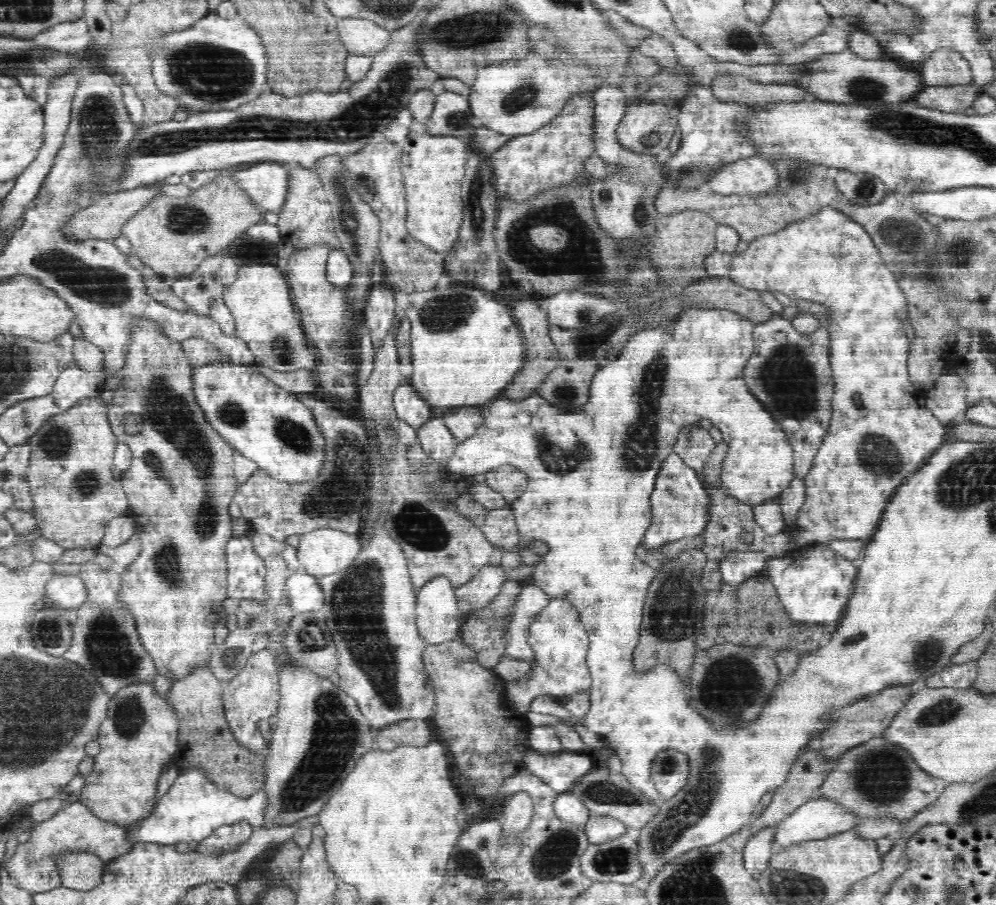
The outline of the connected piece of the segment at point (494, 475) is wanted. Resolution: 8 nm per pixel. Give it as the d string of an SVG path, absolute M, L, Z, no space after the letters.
M509 463L487 471L485 475L487 486L504 495L509 503L527 488L528 475Z

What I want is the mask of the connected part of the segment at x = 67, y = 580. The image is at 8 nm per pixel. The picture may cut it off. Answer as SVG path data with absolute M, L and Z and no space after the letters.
M52 573L44 584L46 598L52 600L54 606L64 612L76 609L84 602L84 583L76 574Z

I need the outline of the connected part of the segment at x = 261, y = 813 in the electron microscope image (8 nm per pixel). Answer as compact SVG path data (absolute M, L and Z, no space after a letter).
M192 769L190 773L182 773L175 783L169 787L156 803L155 809L147 816L135 830L124 832L124 844L128 843L156 843L174 844L181 842L203 841L208 838L218 826L247 820L253 828L266 826L267 816L270 814L269 786L265 784L248 798L240 799L230 793L222 793L208 784L208 779Z

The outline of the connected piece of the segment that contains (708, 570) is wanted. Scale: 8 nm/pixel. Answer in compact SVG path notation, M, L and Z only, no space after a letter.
M719 490L709 491L711 495L711 511L712 522L708 524L708 528L703 532L705 545L703 551L706 553L708 562L703 570L704 588L708 591L722 590L723 574L719 569L721 562L725 556L735 552L760 553L765 557L773 555L784 555L789 548L788 537L784 536L784 532L770 536L766 534L758 524L758 519L754 514L754 506L744 504L739 500L728 497Z

